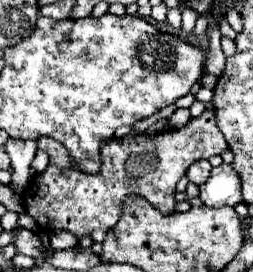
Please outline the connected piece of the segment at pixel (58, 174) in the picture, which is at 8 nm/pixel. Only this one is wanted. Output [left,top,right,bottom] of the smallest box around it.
[22,110,228,238]

